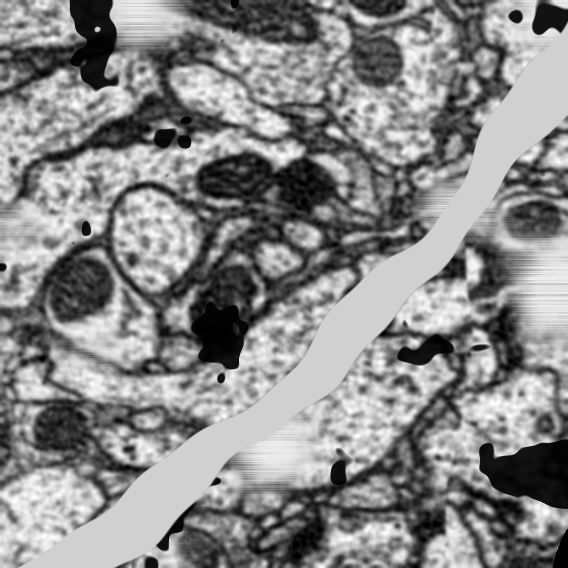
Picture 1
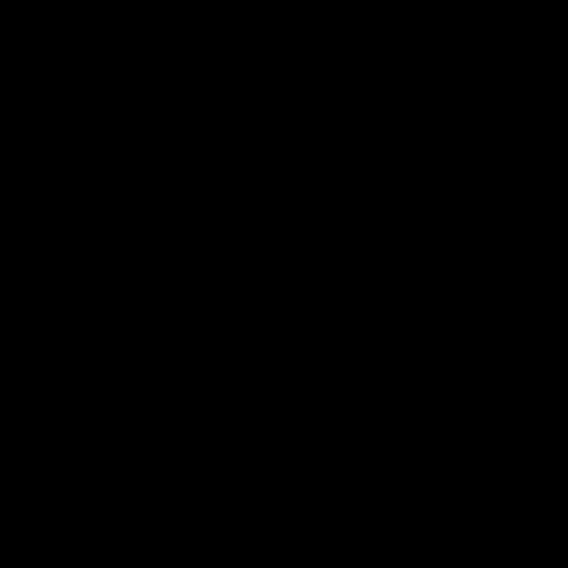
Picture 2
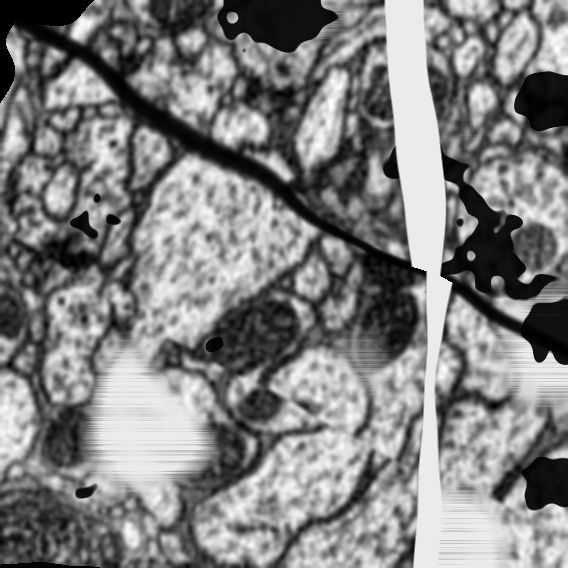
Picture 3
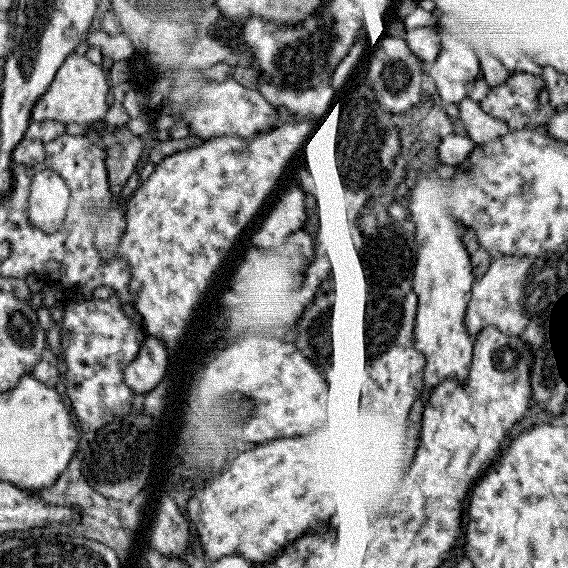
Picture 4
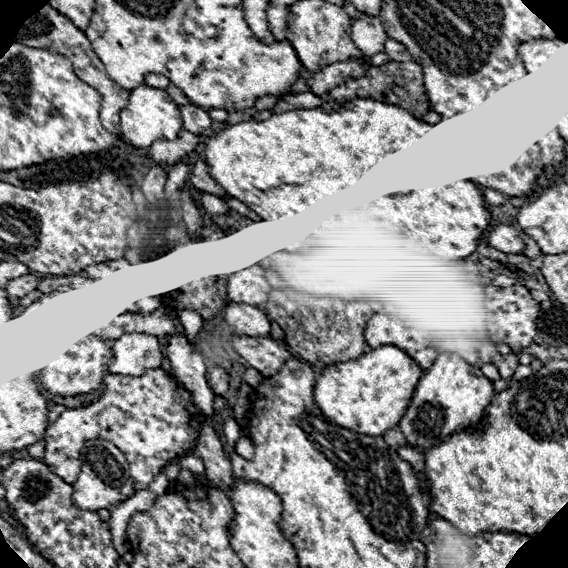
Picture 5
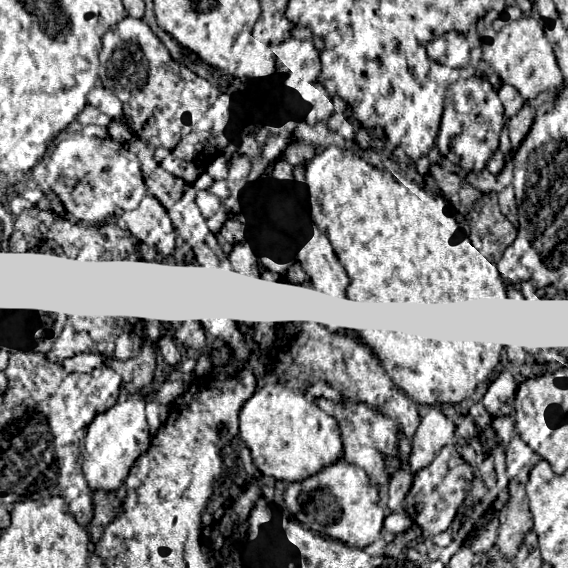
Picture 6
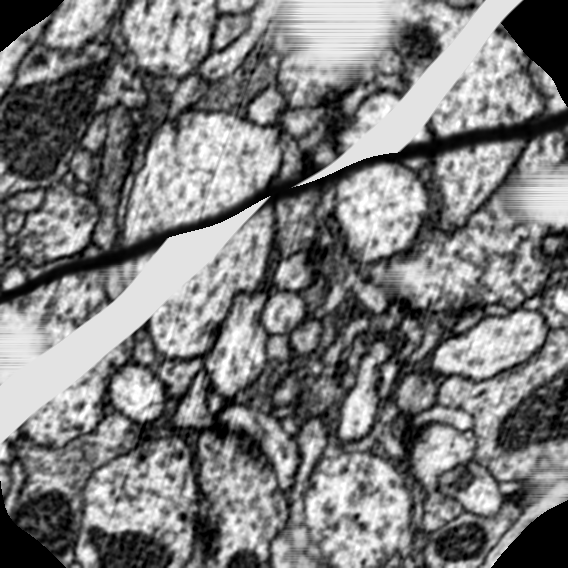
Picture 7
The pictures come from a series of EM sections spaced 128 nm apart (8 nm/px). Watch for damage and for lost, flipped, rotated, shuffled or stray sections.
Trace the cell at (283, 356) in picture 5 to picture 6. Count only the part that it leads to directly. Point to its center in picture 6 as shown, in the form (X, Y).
(178, 197)

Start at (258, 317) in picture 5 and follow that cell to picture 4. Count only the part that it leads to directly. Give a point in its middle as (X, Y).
(299, 248)

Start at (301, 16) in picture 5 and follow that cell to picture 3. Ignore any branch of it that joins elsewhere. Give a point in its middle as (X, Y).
(98, 146)

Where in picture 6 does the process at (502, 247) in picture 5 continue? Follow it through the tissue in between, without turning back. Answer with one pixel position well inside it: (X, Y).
(499, 403)

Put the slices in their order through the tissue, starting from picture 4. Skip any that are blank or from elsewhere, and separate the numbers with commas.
4, 3, 1, 7, 6, 5

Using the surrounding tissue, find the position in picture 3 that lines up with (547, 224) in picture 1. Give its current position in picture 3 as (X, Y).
(380, 65)

